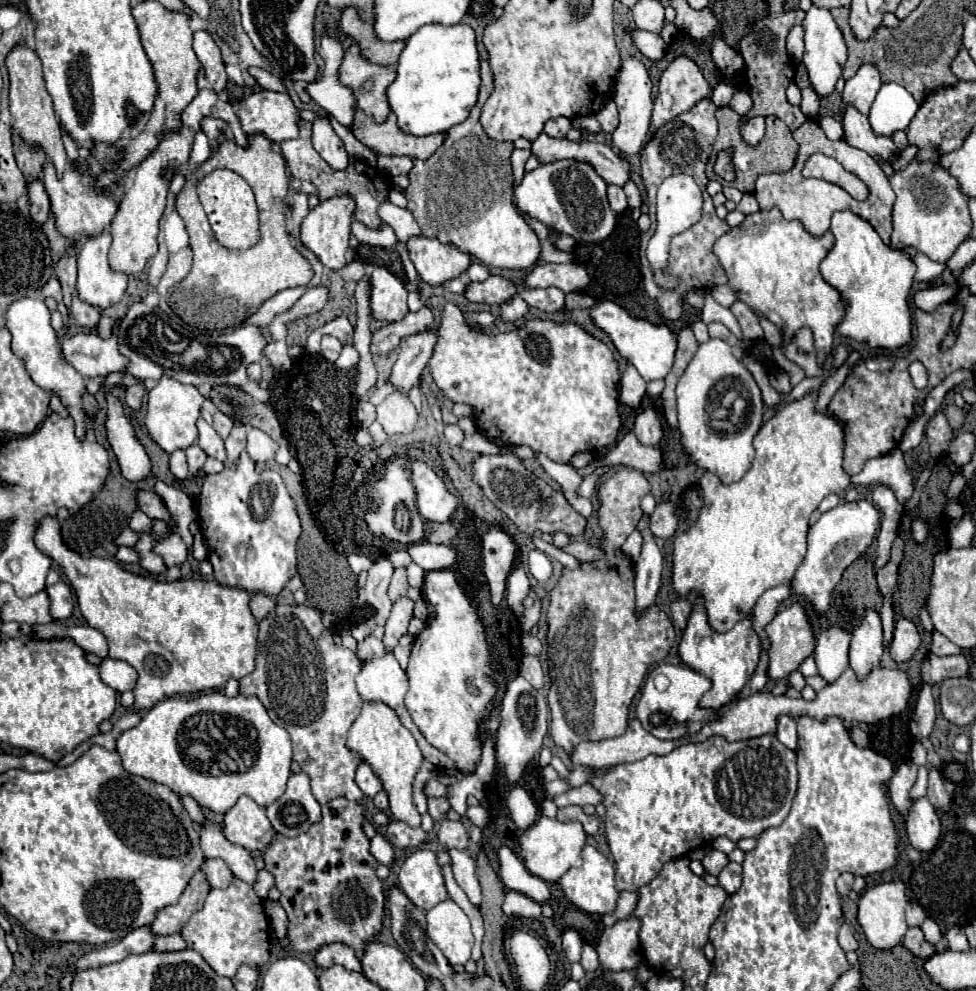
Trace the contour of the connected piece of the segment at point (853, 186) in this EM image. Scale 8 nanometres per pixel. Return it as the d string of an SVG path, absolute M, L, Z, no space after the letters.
M815 152L807 158L807 162L803 166L803 176L805 178L823 178L827 182L833 182L833 184L841 186L843 190L847 190L855 200L865 200L869 196L869 188L867 188L867 184L863 184L861 178L847 172L835 158L825 156L821 152Z

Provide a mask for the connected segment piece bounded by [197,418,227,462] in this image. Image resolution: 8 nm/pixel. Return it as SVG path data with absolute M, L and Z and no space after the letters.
M199 418L197 428L199 428L197 444L207 452L207 456L211 456L211 458L217 458L217 460L225 462L225 460L227 460L225 442L223 442L223 438L215 432L215 428L213 428L211 424L207 424L203 418Z

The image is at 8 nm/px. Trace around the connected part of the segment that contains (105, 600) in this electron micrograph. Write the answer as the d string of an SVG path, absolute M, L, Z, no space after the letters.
M45 518L35 534L37 548L51 556L67 574L71 586L75 588L81 614L87 624L103 632L109 642L109 658L129 662L137 674L135 710L149 710L159 700L171 698L175 694L193 694L203 690L223 690L229 678L243 678L253 670L253 656L257 650L257 620L249 612L249 594L239 588L227 588L219 582L209 582L201 578L163 582L151 574L135 574L125 570L115 560L103 558L81 558L69 550L59 534L57 518Z

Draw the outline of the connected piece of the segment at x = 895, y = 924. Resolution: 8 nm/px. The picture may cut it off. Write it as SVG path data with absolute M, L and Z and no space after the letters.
M883 882L883 884L877 884L869 890L865 890L859 898L857 918L859 918L859 924L865 932L865 936L867 936L867 942L881 950L897 946L907 932L905 908L907 908L907 896L905 896L903 882Z

